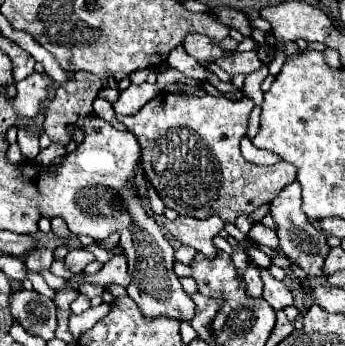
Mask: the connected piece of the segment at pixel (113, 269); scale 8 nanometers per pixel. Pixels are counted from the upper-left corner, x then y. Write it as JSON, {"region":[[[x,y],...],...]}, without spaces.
{"region":[[[118,254],[114,256],[110,262],[106,262],[102,266],[100,272],[96,274],[80,274],[80,276],[74,276],[68,284],[78,291],[80,284],[98,284],[98,286],[106,286],[106,284],[120,284],[120,286],[128,286],[130,284],[130,276],[128,276],[128,270],[126,270],[126,256],[124,254]]]}

